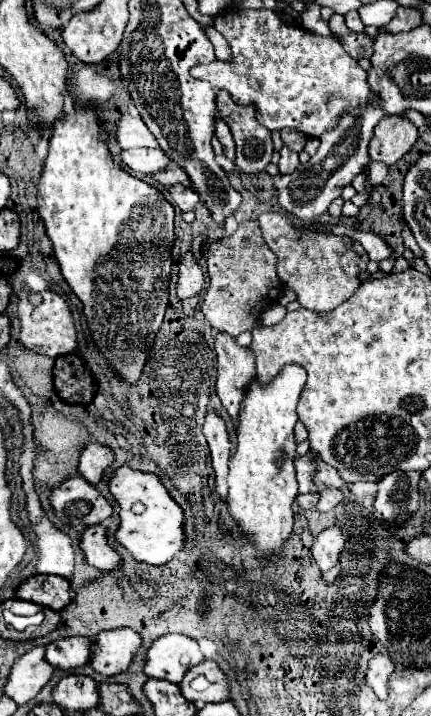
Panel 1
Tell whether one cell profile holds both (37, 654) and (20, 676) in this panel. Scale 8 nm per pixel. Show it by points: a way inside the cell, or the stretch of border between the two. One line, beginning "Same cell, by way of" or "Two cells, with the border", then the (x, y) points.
Same cell, by way of (23, 670)

